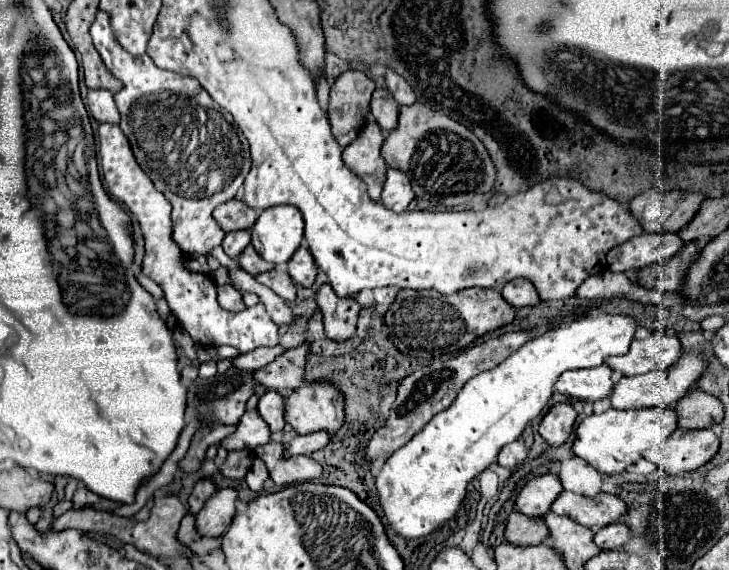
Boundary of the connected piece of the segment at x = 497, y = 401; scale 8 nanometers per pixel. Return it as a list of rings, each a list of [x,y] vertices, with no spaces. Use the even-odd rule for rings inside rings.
[[[598,313],[598,317],[588,315],[584,319],[576,319],[570,325],[562,325],[558,329],[552,329],[550,333],[544,333],[528,341],[526,345],[522,345],[522,349],[514,351],[498,367],[470,379],[446,411],[434,415],[420,433],[416,433],[404,447],[400,447],[398,451],[392,453],[392,457],[388,457],[388,461],[382,465],[382,471],[376,477],[378,503],[394,533],[402,539],[418,539],[432,533],[444,521],[454,517],[462,499],[466,497],[466,485],[496,459],[498,451],[504,445],[516,441],[524,431],[524,427],[536,415],[540,415],[540,411],[546,407],[552,395],[556,379],[568,369],[598,367],[610,355],[624,355],[634,339],[636,329],[638,329],[636,319],[628,315],[608,315],[608,313]]]

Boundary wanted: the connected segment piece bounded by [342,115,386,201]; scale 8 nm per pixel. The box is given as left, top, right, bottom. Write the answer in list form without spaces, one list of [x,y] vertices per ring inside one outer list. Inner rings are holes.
[[[368,115],[362,131],[358,133],[358,139],[354,139],[354,143],[350,143],[342,155],[346,167],[364,179],[368,185],[368,195],[374,201],[378,201],[386,179],[386,163],[382,163],[380,157],[382,141],[384,137],[378,123],[372,115]]]

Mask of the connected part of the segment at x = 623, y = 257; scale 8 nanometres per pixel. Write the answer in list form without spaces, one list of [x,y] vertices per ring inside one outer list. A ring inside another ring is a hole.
[[[662,233],[662,235],[638,235],[628,239],[626,243],[610,249],[608,267],[610,271],[628,271],[640,269],[652,263],[664,263],[682,247],[682,239],[678,233]]]

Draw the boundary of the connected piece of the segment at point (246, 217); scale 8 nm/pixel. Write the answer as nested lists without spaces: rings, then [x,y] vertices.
[[[230,199],[230,203],[222,203],[214,209],[214,219],[228,233],[228,231],[250,229],[256,223],[258,213],[246,207],[240,199]]]

